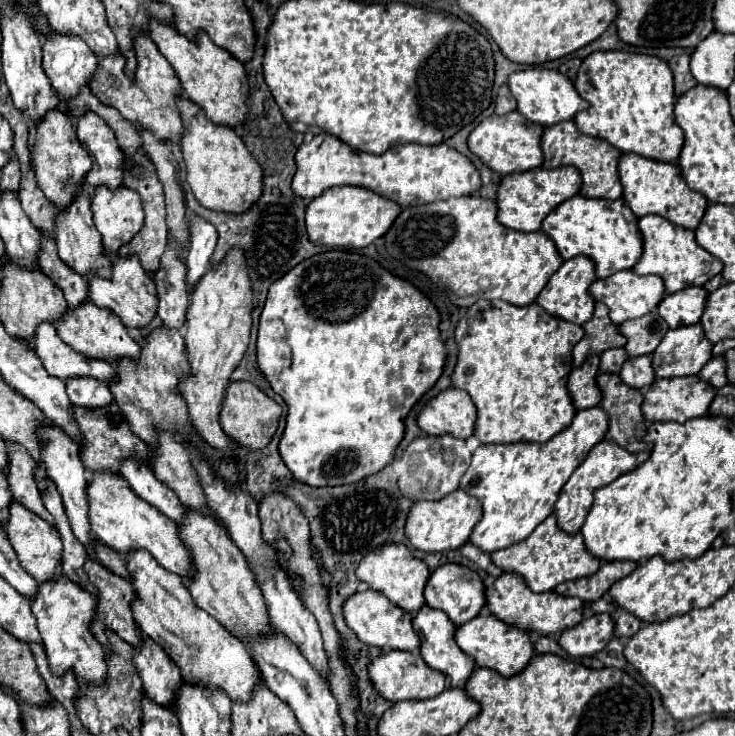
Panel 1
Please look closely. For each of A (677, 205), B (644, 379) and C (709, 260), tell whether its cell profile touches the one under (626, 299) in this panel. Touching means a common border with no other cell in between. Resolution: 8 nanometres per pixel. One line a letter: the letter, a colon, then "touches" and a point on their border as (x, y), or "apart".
A: apart
B: apart
C: touches (651, 274)

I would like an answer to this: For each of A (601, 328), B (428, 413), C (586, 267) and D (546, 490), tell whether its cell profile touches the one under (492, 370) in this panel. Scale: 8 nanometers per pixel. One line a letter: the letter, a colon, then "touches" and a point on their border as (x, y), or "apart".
A: touches (575, 344)
B: touches (473, 404)
C: touches (556, 316)
D: touches (532, 442)

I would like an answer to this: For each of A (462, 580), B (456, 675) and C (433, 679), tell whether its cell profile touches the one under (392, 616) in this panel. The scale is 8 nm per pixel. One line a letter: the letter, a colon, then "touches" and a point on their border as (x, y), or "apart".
A: apart
B: touches (416, 633)
C: touches (400, 650)

